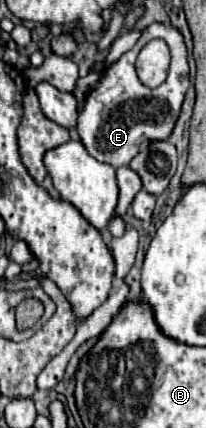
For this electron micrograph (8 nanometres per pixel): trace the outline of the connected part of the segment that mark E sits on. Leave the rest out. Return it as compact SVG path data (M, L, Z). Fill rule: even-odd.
M163 23L149 25L141 33L137 45L131 51L127 51L113 67L109 67L103 73L99 87L89 93L85 109L79 113L77 119L81 143L97 161L109 163L115 169L129 165L129 161L151 141L167 139L171 135L187 87L189 87L189 65L187 65L187 49L181 33L175 27L165 27ZM155 37L163 39L171 49L171 71L163 85L149 89L139 81L135 73L135 59L139 51Z

